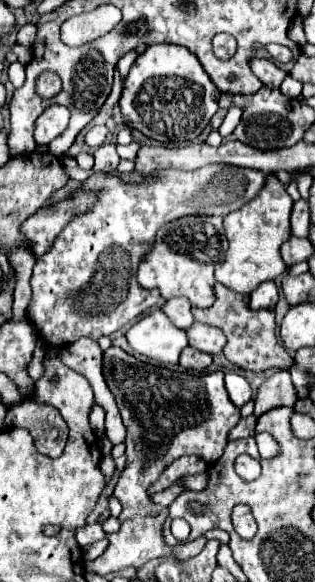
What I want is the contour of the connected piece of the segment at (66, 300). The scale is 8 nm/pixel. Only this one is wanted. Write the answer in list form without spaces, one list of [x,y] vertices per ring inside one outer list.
[[[210,164],[210,166],[198,168],[198,170],[188,170],[188,172],[186,172],[186,170],[174,170],[174,168],[154,170],[154,174],[144,176],[142,182],[124,182],[124,180],[120,178],[120,174],[92,174],[92,176],[82,184],[82,188],[80,188],[78,192],[94,192],[96,198],[98,198],[96,204],[94,204],[90,210],[86,210],[86,212],[82,212],[82,214],[76,214],[76,216],[66,224],[66,228],[62,230],[62,234],[58,234],[58,238],[54,238],[54,246],[50,248],[50,252],[48,252],[46,256],[42,256],[42,258],[36,262],[36,266],[34,266],[34,274],[32,274],[32,280],[30,280],[30,286],[32,286],[32,300],[30,300],[30,304],[28,304],[28,312],[30,312],[30,318],[32,318],[34,326],[38,328],[40,338],[42,338],[48,346],[66,346],[66,344],[70,344],[70,342],[74,342],[74,340],[78,340],[78,338],[82,338],[82,336],[88,336],[88,338],[92,338],[92,340],[98,340],[100,336],[110,336],[112,332],[120,330],[124,324],[128,324],[130,320],[138,318],[138,316],[140,316],[142,312],[146,312],[148,308],[154,308],[154,306],[156,306],[156,308],[162,308],[162,304],[164,304],[166,300],[160,296],[160,292],[158,292],[158,290],[146,290],[146,288],[142,288],[142,286],[138,284],[138,280],[136,280],[138,266],[140,266],[142,258],[146,258],[146,254],[150,254],[150,250],[152,250],[152,246],[154,246],[154,236],[156,236],[156,232],[158,232],[164,224],[172,222],[174,218],[184,218],[184,216],[194,216],[194,214],[202,214],[202,216],[226,216],[226,214],[238,210],[240,206],[244,206],[244,202],[252,200],[252,198],[260,192],[260,188],[264,186],[264,180],[266,180],[266,174],[260,172],[260,170],[250,170],[250,168],[240,168],[240,166],[226,166],[226,164]]]

